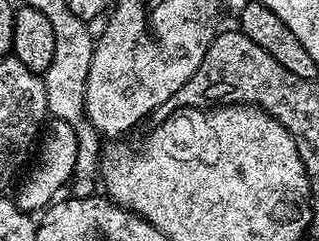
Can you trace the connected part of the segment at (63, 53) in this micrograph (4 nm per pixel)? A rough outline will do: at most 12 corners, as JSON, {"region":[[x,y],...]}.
{"region":[[55,24],[42,77],[46,112],[78,140],[72,193],[100,189],[99,134],[86,118],[95,34]]}

